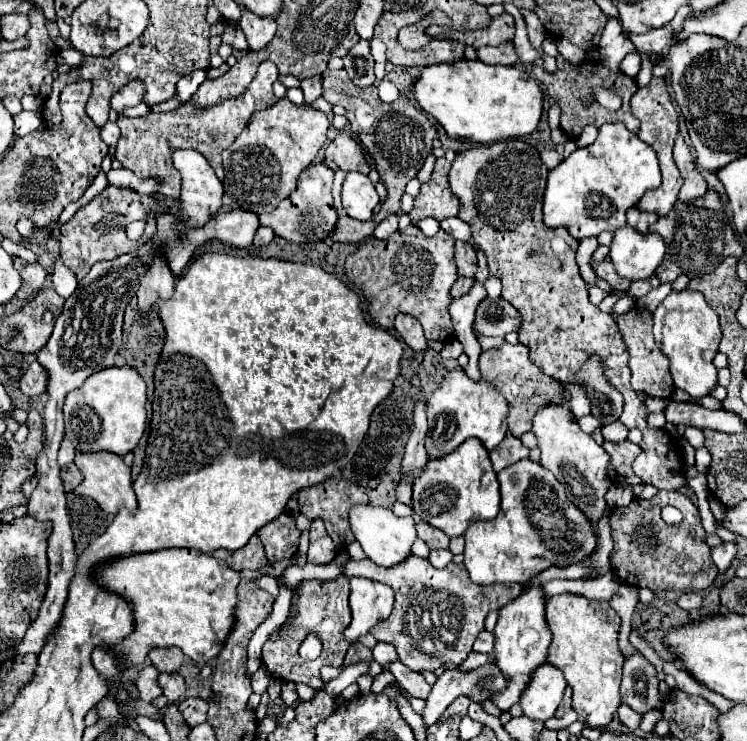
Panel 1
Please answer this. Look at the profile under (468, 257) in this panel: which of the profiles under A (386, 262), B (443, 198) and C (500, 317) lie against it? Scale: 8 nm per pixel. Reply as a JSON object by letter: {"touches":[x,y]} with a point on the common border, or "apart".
{"A":{"touches":[454,258]},"B":"apart","C":"apart"}

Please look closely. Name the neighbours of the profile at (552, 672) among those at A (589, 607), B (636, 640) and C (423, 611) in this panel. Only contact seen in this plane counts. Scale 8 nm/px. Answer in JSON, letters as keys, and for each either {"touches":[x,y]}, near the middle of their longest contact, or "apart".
{"A":{"touches":[559,670]},"B":"apart","C":"apart"}

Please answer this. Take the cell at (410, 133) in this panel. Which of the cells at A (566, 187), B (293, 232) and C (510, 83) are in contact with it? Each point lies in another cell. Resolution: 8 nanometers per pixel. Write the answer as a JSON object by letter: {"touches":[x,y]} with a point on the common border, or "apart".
{"A":"apart","B":{"touches":[333,229]},"C":{"touches":[422,108]}}

